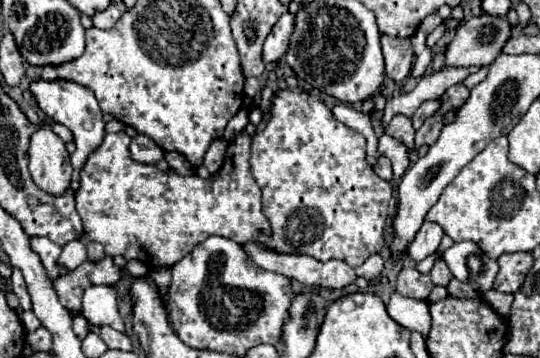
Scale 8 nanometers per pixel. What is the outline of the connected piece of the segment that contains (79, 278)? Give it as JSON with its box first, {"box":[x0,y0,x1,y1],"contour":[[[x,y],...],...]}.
{"box":[52,255,120,315],"contour":[[[106,255],[98,263],[84,261],[66,275],[52,279],[52,287],[56,289],[58,301],[72,315],[78,315],[82,311],[84,289],[88,289],[90,285],[112,285],[118,279],[120,279],[120,269],[112,263],[112,257]]]}

